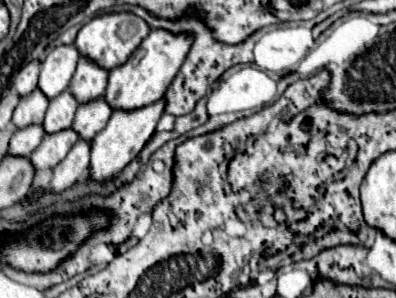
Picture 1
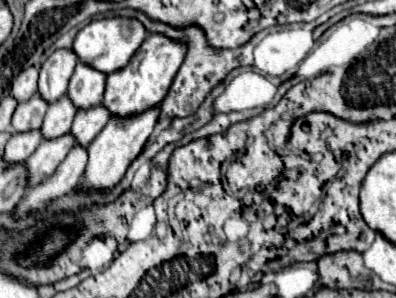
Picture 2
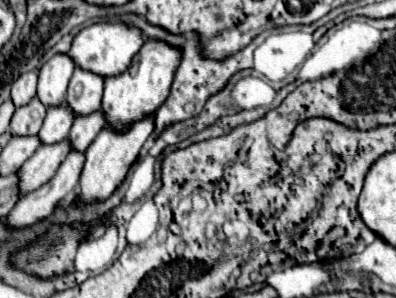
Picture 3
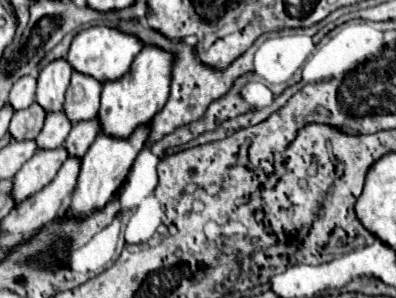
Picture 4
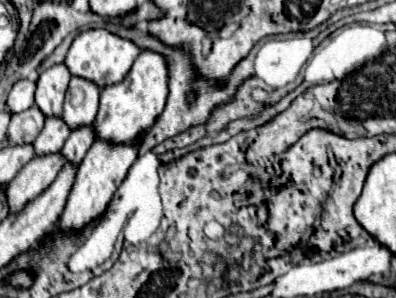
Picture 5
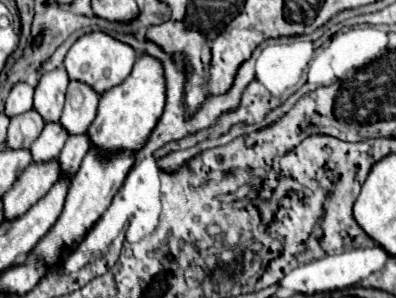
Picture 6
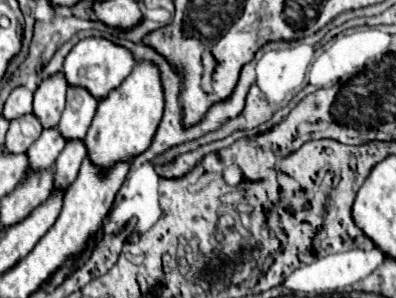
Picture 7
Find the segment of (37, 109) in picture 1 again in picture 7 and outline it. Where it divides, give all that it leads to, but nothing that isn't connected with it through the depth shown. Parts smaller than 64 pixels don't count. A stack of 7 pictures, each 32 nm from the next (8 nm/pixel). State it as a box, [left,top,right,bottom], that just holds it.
[4,114,42,154]

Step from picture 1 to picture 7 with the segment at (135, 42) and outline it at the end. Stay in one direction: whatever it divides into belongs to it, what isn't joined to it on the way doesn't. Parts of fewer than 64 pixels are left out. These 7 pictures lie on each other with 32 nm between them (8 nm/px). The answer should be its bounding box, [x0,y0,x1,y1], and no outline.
[62,38,136,102]

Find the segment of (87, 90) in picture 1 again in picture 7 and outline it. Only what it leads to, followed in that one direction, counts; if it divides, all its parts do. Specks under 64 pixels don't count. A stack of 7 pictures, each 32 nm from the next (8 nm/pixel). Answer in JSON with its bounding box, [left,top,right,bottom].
[58,88,98,142]

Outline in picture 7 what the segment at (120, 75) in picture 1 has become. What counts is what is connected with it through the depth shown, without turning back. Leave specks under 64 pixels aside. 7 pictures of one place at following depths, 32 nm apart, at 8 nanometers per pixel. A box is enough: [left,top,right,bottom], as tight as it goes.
[84,62,164,174]

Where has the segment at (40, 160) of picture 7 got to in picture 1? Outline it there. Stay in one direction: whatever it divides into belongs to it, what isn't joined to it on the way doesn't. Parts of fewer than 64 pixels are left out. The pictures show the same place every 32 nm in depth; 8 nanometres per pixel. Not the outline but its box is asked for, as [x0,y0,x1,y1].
[44,90,76,134]

